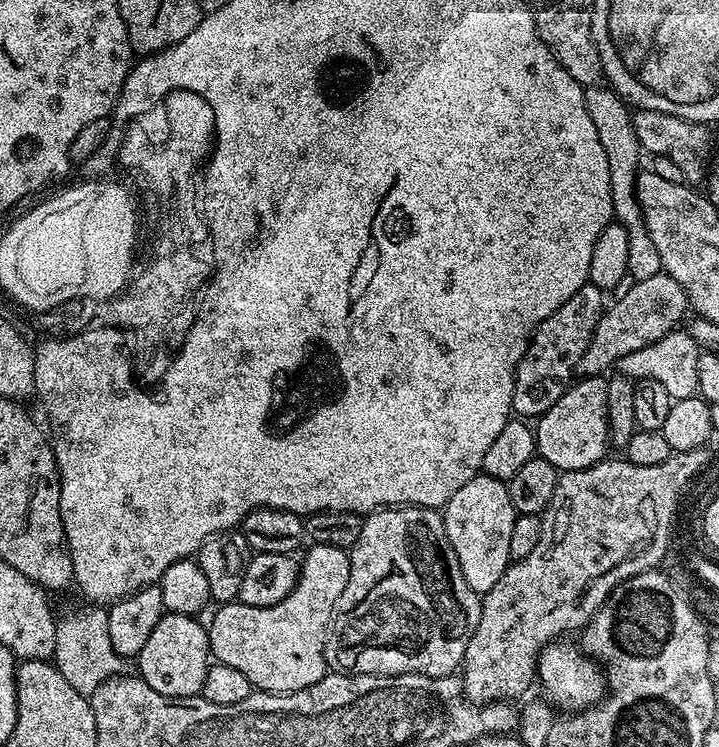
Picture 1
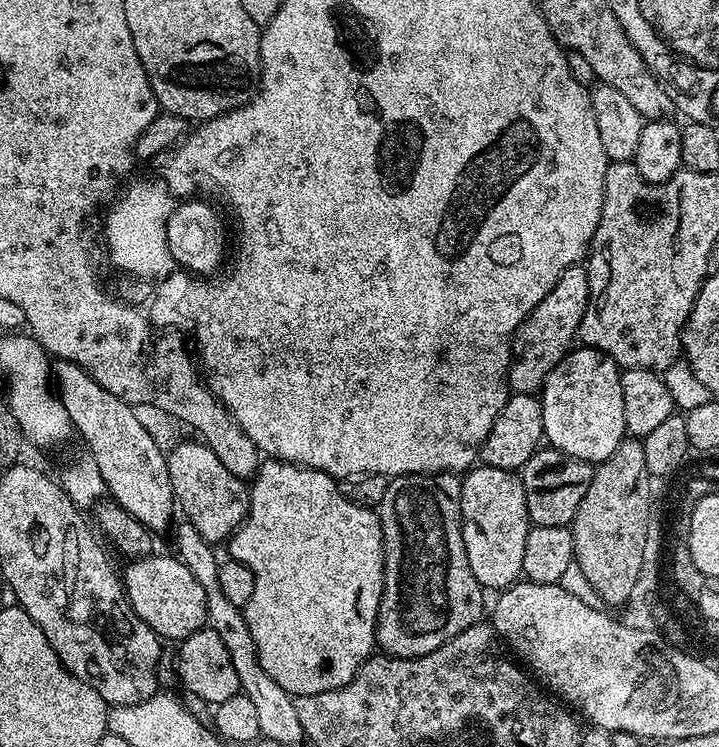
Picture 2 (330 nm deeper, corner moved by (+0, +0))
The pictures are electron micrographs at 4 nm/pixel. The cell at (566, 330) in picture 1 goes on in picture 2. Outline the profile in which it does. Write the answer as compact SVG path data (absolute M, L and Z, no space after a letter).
M578 263L564 271L554 290L550 290L550 294L546 294L546 298L542 298L542 302L538 302L538 306L524 317L522 326L516 328L516 337L512 340L512 361L508 367L508 386L513 393L536 396L543 389L550 370L554 370L554 366L558 366L558 362L562 362L565 354L572 351L577 343L578 329L587 305L588 269L583 263Z

